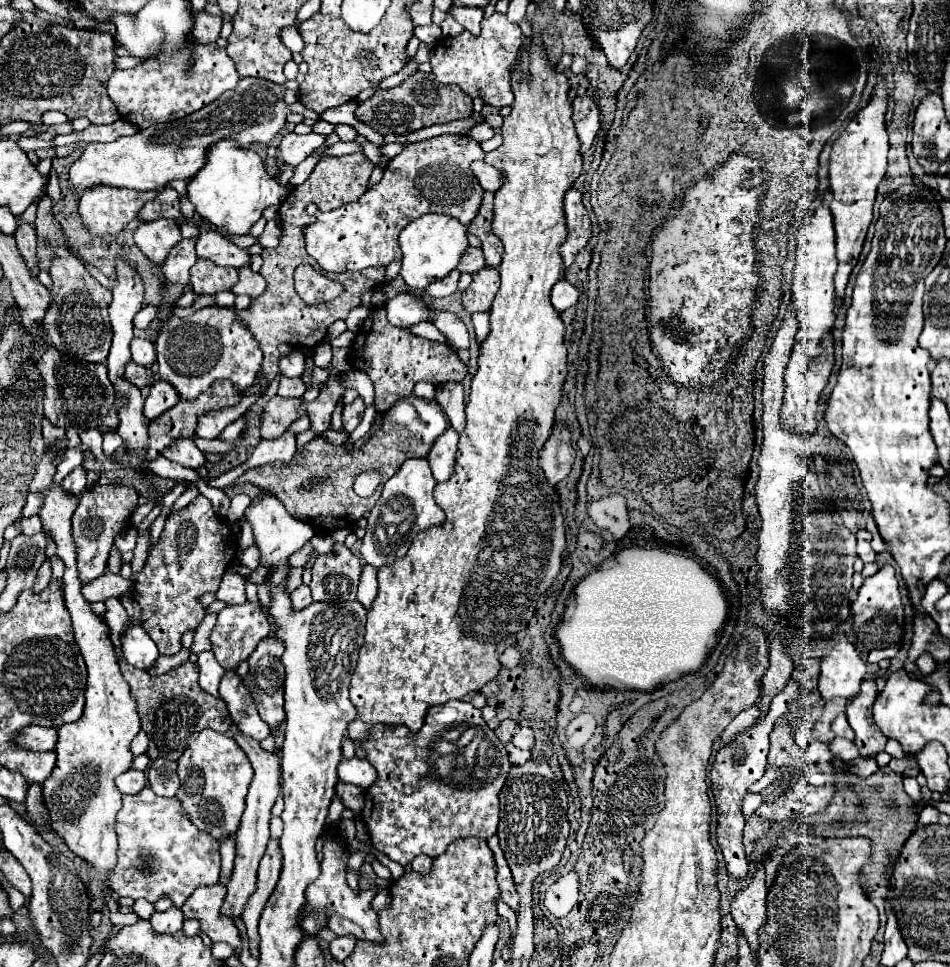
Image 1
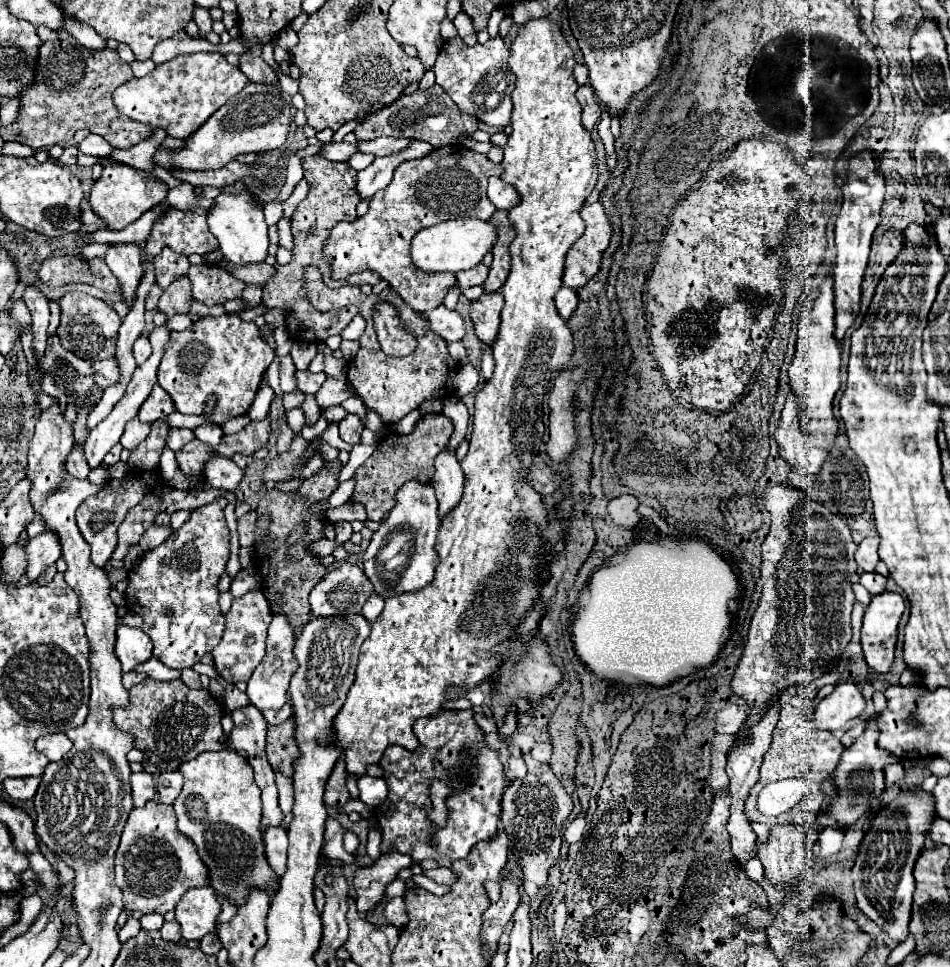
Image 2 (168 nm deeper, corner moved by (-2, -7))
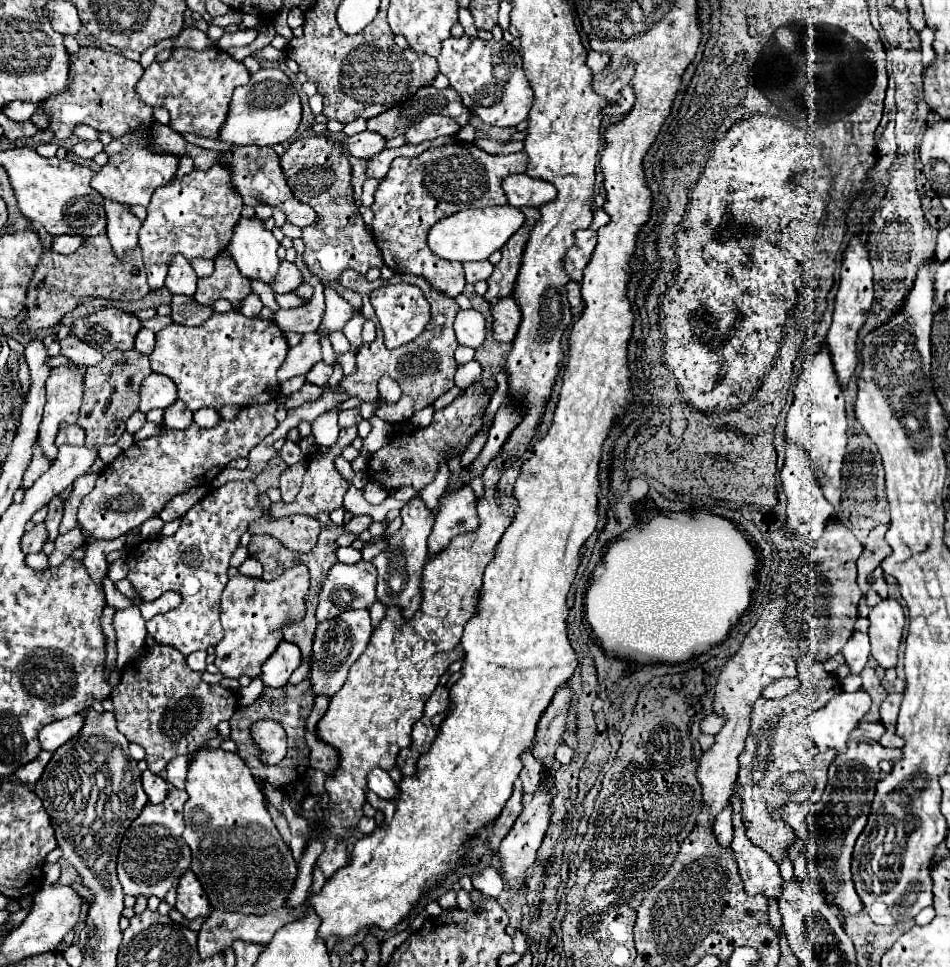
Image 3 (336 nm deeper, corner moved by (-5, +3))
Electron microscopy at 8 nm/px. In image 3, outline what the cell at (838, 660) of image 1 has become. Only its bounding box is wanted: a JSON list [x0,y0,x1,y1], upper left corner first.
[809,692,871,754]

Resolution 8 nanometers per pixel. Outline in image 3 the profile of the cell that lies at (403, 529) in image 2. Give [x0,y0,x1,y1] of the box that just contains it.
[373,496,433,620]

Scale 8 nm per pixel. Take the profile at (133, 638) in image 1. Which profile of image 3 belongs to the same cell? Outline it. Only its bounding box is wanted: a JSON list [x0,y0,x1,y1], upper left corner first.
[113,606,145,670]

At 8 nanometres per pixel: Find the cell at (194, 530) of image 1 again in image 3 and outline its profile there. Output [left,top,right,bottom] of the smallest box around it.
[127,480,263,656]

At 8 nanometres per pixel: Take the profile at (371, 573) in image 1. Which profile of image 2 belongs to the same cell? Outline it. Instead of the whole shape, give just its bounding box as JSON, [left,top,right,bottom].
[362,592,384,622]

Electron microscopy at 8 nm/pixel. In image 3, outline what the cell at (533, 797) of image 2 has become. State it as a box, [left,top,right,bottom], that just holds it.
[533,684,573,766]

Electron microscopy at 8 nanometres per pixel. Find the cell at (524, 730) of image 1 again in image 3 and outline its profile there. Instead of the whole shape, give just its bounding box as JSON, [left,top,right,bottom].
[555,744,575,764]

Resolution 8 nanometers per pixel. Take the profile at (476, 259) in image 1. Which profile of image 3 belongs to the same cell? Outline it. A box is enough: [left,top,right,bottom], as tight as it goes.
[463,260,493,284]

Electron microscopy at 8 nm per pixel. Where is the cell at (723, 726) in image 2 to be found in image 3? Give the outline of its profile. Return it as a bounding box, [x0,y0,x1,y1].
[700,713,725,735]

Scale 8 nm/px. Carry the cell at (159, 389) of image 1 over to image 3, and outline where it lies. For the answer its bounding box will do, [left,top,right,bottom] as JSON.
[139,372,177,414]

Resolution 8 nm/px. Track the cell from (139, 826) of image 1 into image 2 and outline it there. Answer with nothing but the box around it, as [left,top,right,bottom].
[114,800,210,914]

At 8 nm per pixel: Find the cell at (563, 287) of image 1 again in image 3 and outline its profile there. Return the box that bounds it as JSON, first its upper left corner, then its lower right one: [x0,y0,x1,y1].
[567,282,583,310]

